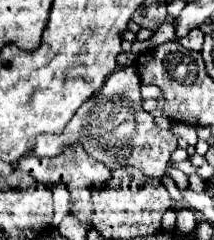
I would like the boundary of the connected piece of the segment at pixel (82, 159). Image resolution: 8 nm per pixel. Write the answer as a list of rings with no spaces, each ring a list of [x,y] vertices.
[[[67,148],[57,158],[37,158],[37,156],[21,158],[17,168],[31,174],[37,182],[43,182],[43,184],[61,182],[71,194],[71,216],[75,216],[81,222],[89,222],[91,218],[91,192],[103,188],[103,184],[111,180],[111,172],[101,162],[93,160],[83,148]]]

